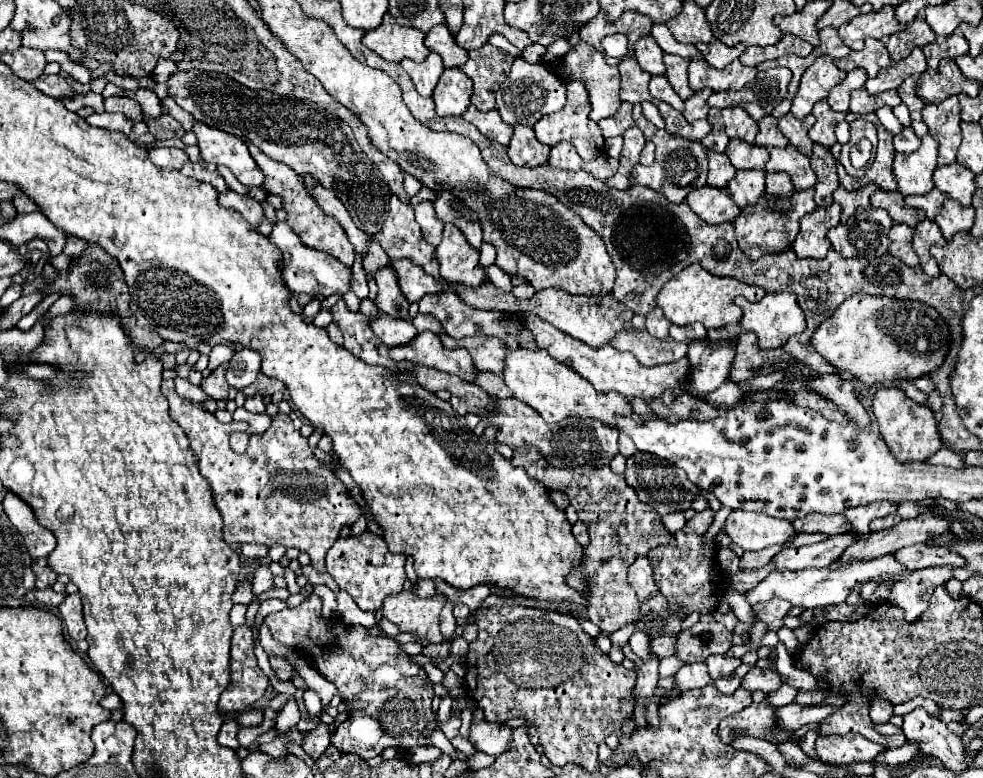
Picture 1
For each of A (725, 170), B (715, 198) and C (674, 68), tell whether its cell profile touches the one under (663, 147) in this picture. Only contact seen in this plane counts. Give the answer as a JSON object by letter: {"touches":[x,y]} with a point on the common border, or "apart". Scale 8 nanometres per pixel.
{"A":{"touches":[707,166]},"B":{"touches":[693,190]},"C":"apart"}

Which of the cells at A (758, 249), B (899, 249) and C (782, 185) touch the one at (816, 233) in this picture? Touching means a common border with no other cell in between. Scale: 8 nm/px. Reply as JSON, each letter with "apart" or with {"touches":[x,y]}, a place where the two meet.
{"A":{"touches":[799,225]},"B":"apart","C":"apart"}

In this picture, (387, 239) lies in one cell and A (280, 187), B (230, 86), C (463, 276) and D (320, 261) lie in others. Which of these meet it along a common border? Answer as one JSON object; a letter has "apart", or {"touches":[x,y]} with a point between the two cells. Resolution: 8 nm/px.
{"A":"apart","B":{"touches":[386,217]},"C":{"touches":[438,267]},"D":"apart"}

